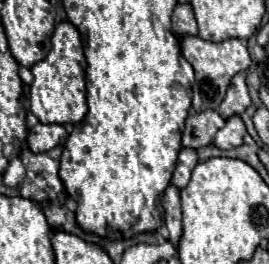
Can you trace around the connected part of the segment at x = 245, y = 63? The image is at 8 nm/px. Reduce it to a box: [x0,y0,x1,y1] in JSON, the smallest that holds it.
[182,36,252,112]

